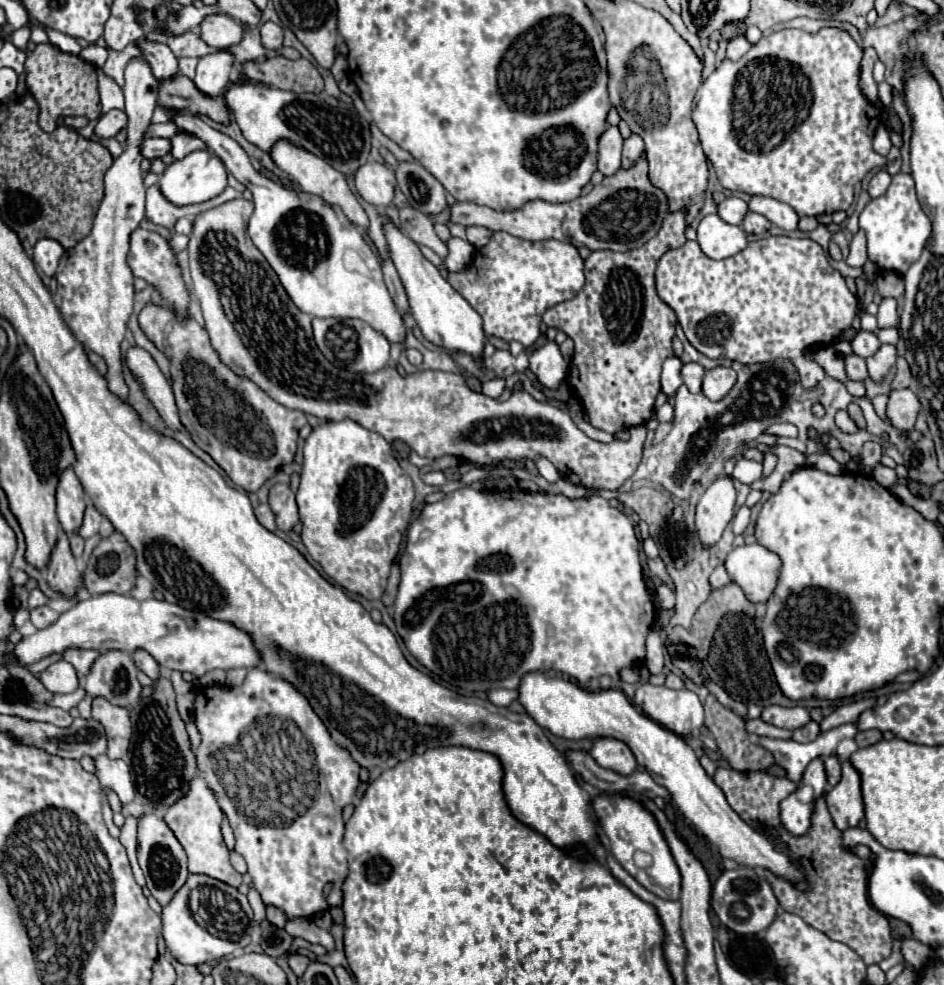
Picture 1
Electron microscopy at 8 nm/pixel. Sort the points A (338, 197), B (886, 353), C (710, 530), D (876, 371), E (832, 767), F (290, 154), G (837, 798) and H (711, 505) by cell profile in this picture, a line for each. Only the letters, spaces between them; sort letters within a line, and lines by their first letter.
A F
B D
C H
E
G

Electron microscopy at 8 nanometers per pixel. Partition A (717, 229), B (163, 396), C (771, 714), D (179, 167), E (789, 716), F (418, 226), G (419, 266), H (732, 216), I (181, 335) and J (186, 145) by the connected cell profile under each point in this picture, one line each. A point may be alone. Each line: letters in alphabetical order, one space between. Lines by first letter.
A
B
C E
D
F
G
H
I
J

